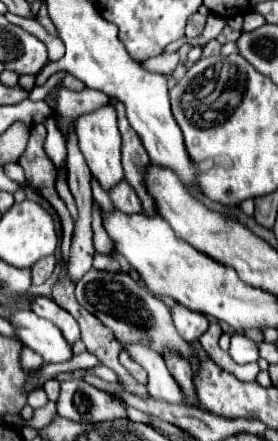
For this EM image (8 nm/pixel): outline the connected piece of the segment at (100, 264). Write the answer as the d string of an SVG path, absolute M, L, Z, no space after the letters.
M95 253L95 257L93 257L93 267L99 271L113 271L113 273L119 271L119 263L115 257L99 255L99 253Z

